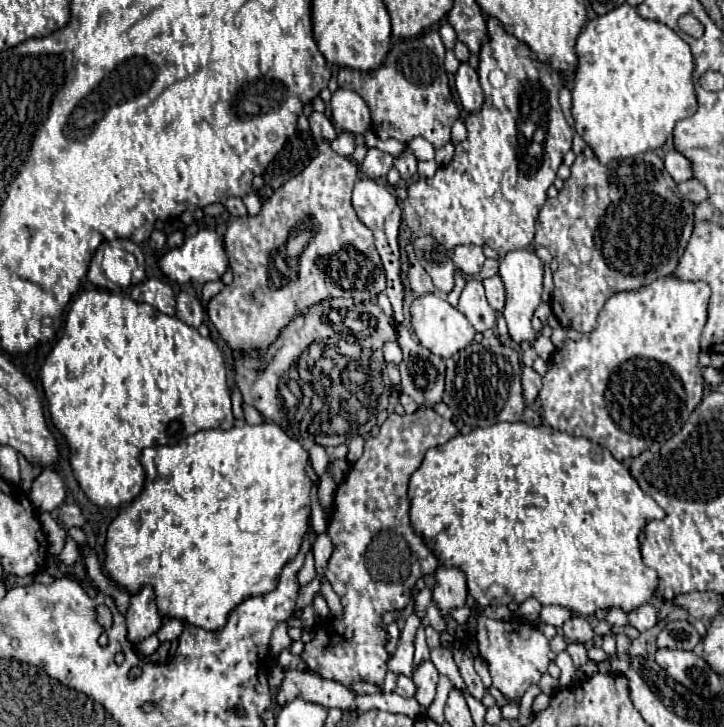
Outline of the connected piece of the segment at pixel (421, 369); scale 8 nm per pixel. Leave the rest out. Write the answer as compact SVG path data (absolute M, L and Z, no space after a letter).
M398 329L398 343L404 353L400 365L402 389L420 407L434 407L444 395L446 365L440 357L434 357L426 347L412 341L408 329Z

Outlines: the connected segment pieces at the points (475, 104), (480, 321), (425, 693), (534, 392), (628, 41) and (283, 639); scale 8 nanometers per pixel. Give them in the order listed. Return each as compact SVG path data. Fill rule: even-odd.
M466 63L456 71L456 91L466 113L478 113L484 103L484 93L478 83L478 73Z
M478 279L466 281L466 287L460 295L458 309L460 313L464 313L464 317L472 323L472 327L478 333L484 333L486 329L492 329L496 325L496 313L494 309L490 309L486 295L484 295L482 281Z
M432 661L422 663L418 669L414 669L412 681L416 683L416 701L422 707L430 707L436 695L436 683L438 683L438 671Z
M524 367L522 369L522 389L524 389L526 405L534 403L534 399L540 393L540 387L542 387L542 377L532 367Z
M628 3L594 17L576 41L580 65L572 87L576 131L602 163L660 149L676 121L698 109L694 93L694 57L668 25L638 15Z
M282 623L282 625L278 625L278 629L274 629L274 633L272 633L270 651L272 651L274 657L276 657L282 649L288 649L290 645L292 645L292 639L288 637L288 625Z

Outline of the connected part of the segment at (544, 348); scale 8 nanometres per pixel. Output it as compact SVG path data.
M540 335L536 341L534 341L534 349L536 349L536 353L544 359L544 361L548 361L550 357L552 357L552 353L554 353L554 345L552 345L552 341L550 341L550 337L544 337L544 335Z

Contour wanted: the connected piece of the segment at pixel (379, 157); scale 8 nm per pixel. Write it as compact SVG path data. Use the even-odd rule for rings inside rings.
M368 149L366 159L360 165L360 171L370 177L370 179L378 179L378 177L386 177L386 173L392 169L394 165L394 157L380 151L380 149Z

